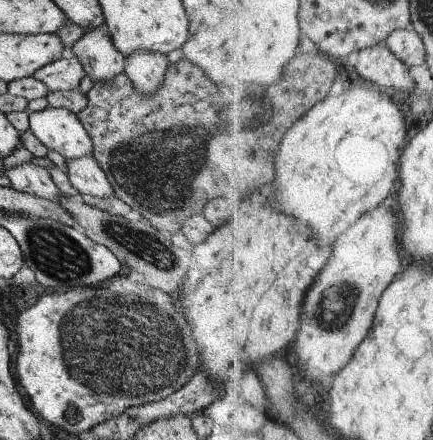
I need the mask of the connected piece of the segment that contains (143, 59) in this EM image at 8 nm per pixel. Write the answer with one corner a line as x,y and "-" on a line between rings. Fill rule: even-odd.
136,50
124,58
123,72
141,94
149,96
161,85
168,64
166,55
148,50

